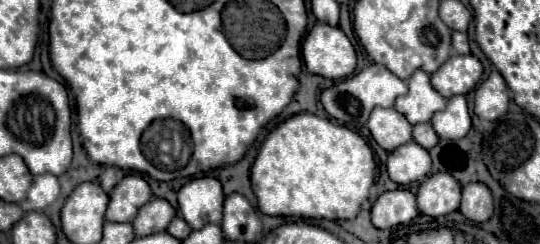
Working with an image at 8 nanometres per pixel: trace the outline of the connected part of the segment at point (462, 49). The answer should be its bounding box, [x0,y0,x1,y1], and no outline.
[453,32,469,54]

